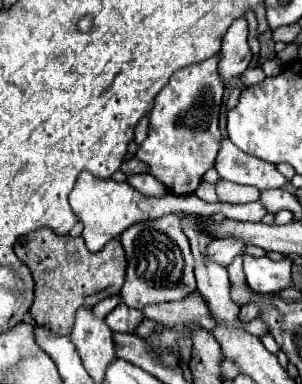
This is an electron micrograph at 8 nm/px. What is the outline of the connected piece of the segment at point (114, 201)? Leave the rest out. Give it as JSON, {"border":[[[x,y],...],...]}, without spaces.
{"border":[[[83,171],[77,181],[75,187],[69,195],[69,203],[73,207],[73,211],[77,213],[79,221],[85,225],[83,229],[83,239],[87,243],[89,251],[99,251],[103,249],[103,245],[115,237],[119,237],[125,229],[129,229],[131,225],[139,223],[139,221],[147,221],[147,219],[159,219],[167,213],[201,213],[201,215],[215,215],[219,211],[219,203],[205,203],[201,201],[197,195],[163,195],[163,197],[145,197],[141,195],[137,189],[133,189],[127,181],[117,183],[113,179],[99,179],[95,175],[91,175],[89,171]]]}

